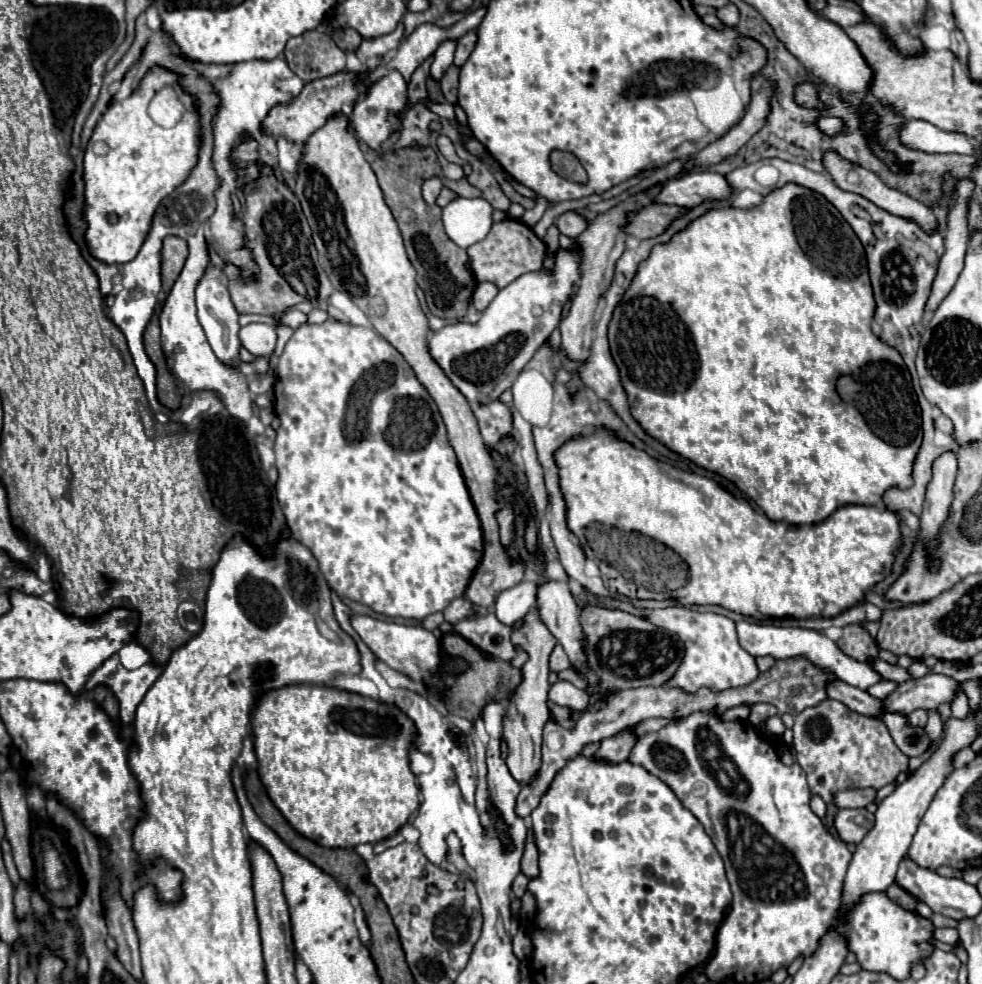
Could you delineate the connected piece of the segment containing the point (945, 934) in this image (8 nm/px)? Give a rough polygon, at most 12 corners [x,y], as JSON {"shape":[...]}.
{"shape":[[935,928],[933,938],[955,946],[959,934],[955,928]]}

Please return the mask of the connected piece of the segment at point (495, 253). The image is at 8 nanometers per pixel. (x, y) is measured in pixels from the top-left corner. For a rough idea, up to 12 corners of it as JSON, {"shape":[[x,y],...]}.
{"shape":[[505,218],[467,248],[475,282],[501,290],[541,272],[547,248]]}

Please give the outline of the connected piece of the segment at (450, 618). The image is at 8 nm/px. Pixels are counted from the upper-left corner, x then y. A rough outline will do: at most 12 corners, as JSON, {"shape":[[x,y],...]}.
{"shape":[[455,598],[445,610],[447,622],[459,622],[471,614],[467,598]]}

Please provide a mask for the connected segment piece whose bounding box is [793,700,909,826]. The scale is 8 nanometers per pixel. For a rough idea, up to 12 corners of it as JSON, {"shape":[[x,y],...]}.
{"shape":[[823,700],[795,716],[811,792],[883,788],[907,772],[881,720]]}

